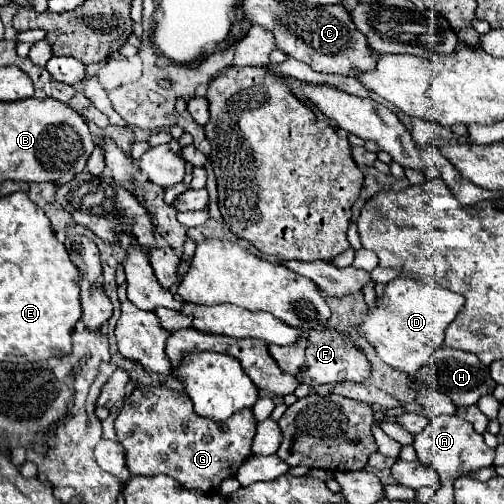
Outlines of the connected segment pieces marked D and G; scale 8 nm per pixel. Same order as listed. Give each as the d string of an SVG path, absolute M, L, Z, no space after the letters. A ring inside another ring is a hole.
M395 279L385 287L385 295L377 299L377 309L369 309L369 315L363 319L359 331L371 345L375 345L379 357L387 365L413 375L429 361L433 351L443 345L445 329L455 319L463 303L465 299L459 293L453 293L437 283Z
M137 387L115 419L119 443L125 447L127 467L131 475L169 475L185 489L217 491L219 483L233 477L241 463L251 455L249 447L255 433L255 419L251 409L235 413L229 421L217 425L205 421L193 411L187 395L169 391L167 387Z

